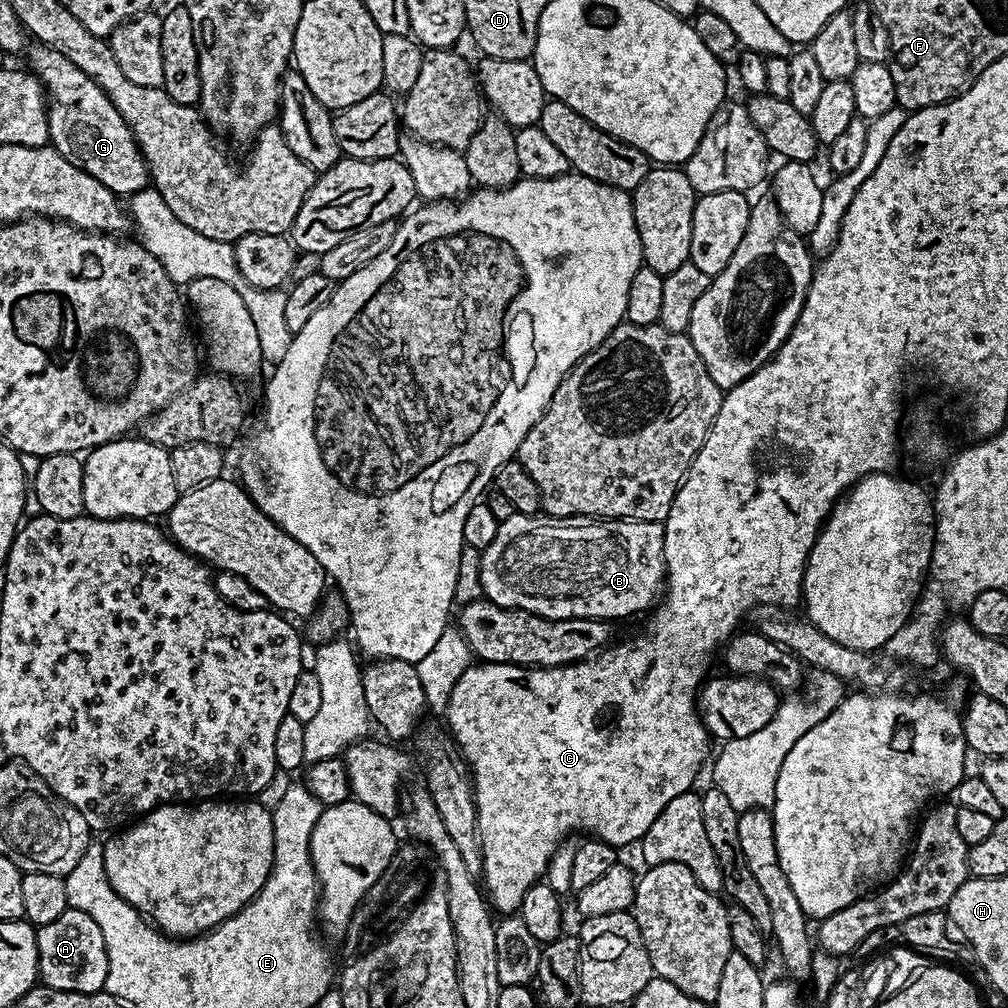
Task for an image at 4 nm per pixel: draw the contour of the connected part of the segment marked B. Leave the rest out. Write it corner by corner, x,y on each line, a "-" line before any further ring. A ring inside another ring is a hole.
516,511
510,518
500,521
494,542
480,554
481,590
487,599
503,608
521,608
551,620
586,618
609,622
635,612
647,613
655,600
657,603
666,584
661,521
600,518
595,522
549,522
540,519
539,515
527,516

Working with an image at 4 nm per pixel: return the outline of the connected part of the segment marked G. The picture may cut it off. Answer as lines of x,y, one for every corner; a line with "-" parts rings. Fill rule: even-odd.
33,43
27,49
27,56
27,67
44,85
51,147
56,148
66,162
74,162
78,170
86,170
90,178
98,178
98,182
118,198
132,197
149,187
148,168
130,126
126,126
122,114
114,110
114,102
106,98
98,82
94,82
94,78
86,78
70,58
58,54
58,50
50,50
50,46
45,44

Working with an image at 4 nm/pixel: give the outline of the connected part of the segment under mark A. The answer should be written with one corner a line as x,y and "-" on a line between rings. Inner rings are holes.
68,907
62,914
58,914
58,918
54,918
54,922
39,925
36,928
36,949
38,950
38,980
43,987
87,996
104,991
108,973
106,941
102,938
102,930
98,930
98,925
94,923
94,918
90,918
90,914
82,914
82,910

